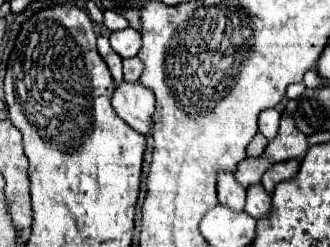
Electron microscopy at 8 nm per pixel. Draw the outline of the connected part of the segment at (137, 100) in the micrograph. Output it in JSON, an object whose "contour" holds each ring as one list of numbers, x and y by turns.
{"contour":[[121,83,117,85,111,105,115,109,115,113,127,123,131,125,135,131,149,135,151,133,151,115,153,115,153,107,155,107,155,97,153,91,149,91,149,87,145,87,143,83]]}

